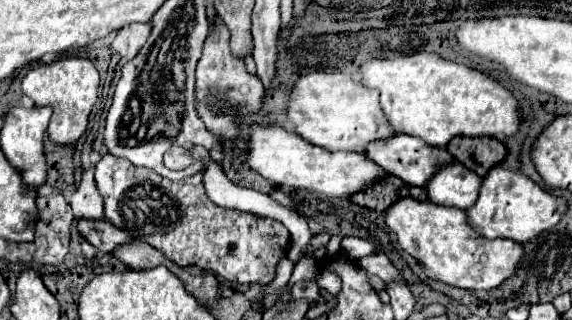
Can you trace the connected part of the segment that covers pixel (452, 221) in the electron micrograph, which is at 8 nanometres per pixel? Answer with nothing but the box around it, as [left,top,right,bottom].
[386,199,524,291]

